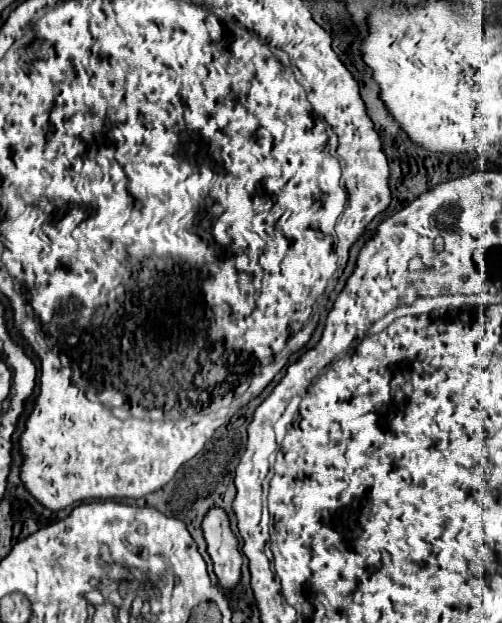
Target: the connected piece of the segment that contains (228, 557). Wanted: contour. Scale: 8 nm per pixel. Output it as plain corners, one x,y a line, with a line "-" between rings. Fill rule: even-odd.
212,506
202,520
202,534
214,562
218,586
222,590
234,588
240,580
242,556
238,552
238,540
230,528
228,512
220,506

